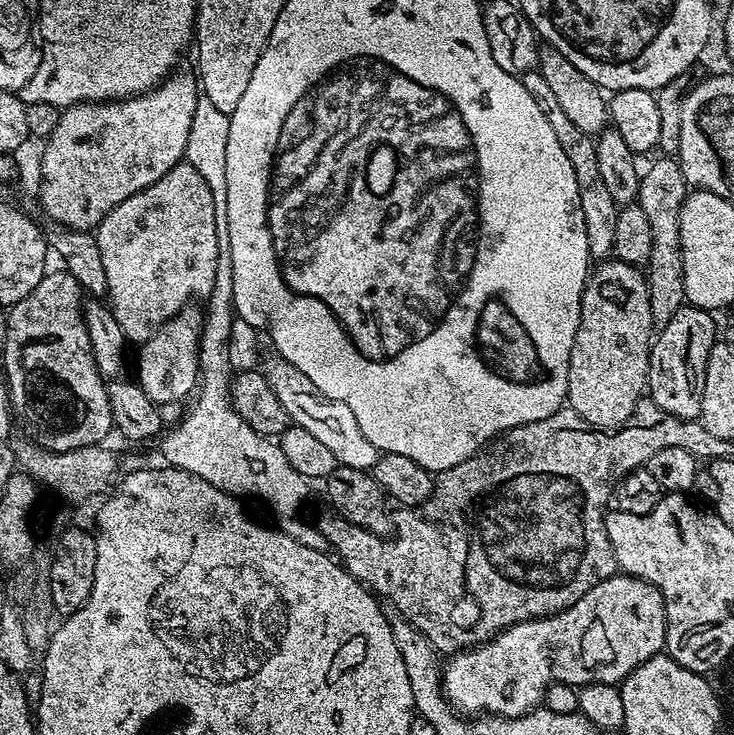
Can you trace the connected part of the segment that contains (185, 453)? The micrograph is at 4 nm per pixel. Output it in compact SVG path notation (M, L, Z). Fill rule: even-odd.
M220 216L220 220L214 218L214 231L218 233L218 266L214 270L214 290L210 290L206 298L208 313L204 316L204 329L200 328L198 332L199 375L202 377L202 383L198 388L200 397L193 402L192 409L184 416L184 421L168 437L165 435L159 441L160 452L164 455L163 463L178 470L186 470L210 482L210 486L218 486L218 490L231 492L237 498L243 497L243 492L249 492L250 495L265 500L266 503L272 504L272 512L277 520L275 523L280 531L294 538L294 542L302 542L302 546L323 549L324 536L319 527L315 523L308 524L307 518L300 513L300 507L308 500L309 481L305 480L302 474L298 474L298 470L294 470L290 462L286 462L286 454L282 454L280 445L275 439L260 436L232 408L230 381L233 379L234 369L230 362L230 326L234 326L238 317L234 311L234 262L230 258L228 216Z

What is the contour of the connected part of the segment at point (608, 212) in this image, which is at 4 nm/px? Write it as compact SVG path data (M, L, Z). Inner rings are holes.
M539 70L525 72L523 77L526 90L530 90L530 98L538 102L542 114L546 114L546 122L554 126L554 135L558 143L562 145L562 151L566 158L570 158L570 167L574 170L574 179L578 182L578 202L582 206L582 218L586 222L586 246L588 255L593 261L603 262L613 255L614 226L618 226L618 205L614 198L610 198L610 190L606 190L606 182L602 182L602 173L598 170L598 154L596 153L596 141L588 136L570 118L566 118L565 112L558 107L546 78L542 78Z

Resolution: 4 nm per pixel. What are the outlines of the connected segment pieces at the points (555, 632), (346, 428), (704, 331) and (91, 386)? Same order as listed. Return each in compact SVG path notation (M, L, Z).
M613 574L582 594L574 606L552 616L515 624L483 644L457 651L442 668L444 697L457 713L468 718L480 713L505 718L524 716L547 697L550 684L619 685L642 662L661 655L667 625L664 599L656 587L636 576Z
M273 358L262 366L262 370L267 381L270 382L271 389L277 394L279 402L286 410L289 421L302 426L304 430L313 434L314 438L329 447L341 467L369 471L377 463L380 451L362 434L350 406L323 395L306 374L287 360Z
M682 307L670 322L662 325L650 344L647 395L660 409L680 420L700 417L702 386L706 386L706 362L710 358L710 350L718 343L712 316L711 311L703 308Z
M65 270L49 271L42 278L42 282L38 282L38 286L34 286L34 290L22 302L11 305L7 309L6 319L8 329L6 330L6 338L2 341L4 348L4 376L6 387L8 389L8 399L10 401L11 411L20 419L20 424L24 427L23 435L27 437L31 443L37 444L39 448L45 448L47 452L58 452L61 454L76 454L85 448L91 448L99 445L108 436L108 431L113 431L112 411L110 410L110 398L108 397L108 384L103 376L100 375L98 366L94 362L94 354L90 350L90 334L86 334L86 326L84 325L84 310L82 307L82 289L80 283Z

